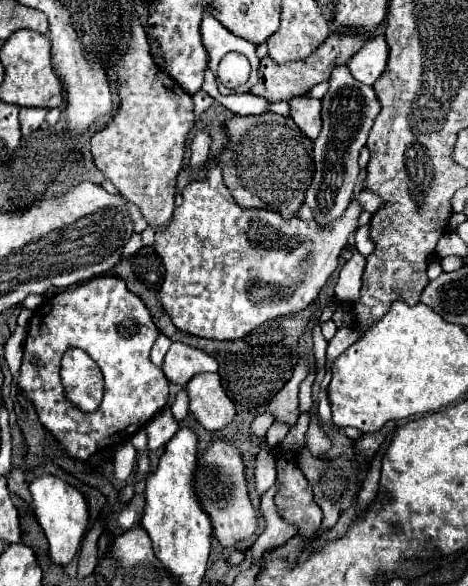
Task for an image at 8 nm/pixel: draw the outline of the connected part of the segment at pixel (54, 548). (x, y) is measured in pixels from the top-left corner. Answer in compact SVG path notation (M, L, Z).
M44 473L42 477L36 477L30 483L30 493L34 499L34 513L38 517L38 523L44 529L44 535L50 545L50 559L58 565L66 565L76 555L82 537L88 529L88 499L82 491L72 487L66 481L60 481L58 477Z

